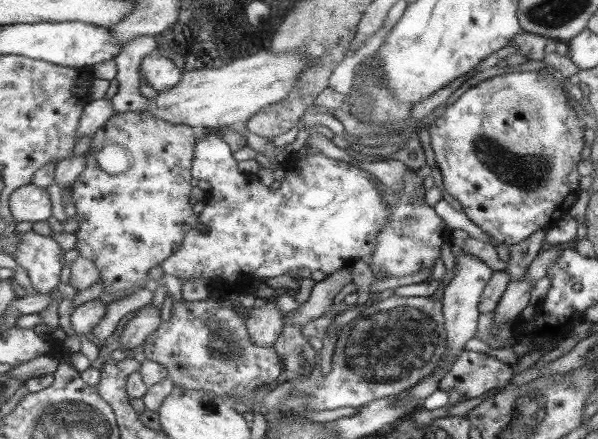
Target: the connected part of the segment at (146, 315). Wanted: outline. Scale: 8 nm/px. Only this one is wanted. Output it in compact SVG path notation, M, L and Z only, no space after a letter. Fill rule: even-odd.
M149 302L127 322L120 335L121 348L129 351L147 340L161 326L161 308L154 307Z

